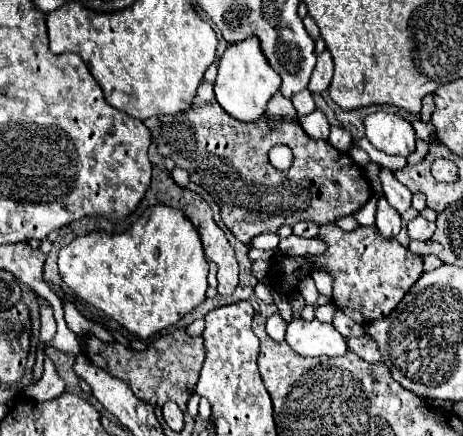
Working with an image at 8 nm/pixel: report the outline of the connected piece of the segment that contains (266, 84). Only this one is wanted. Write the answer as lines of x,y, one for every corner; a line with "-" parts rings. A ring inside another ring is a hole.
250,36
234,46
228,46
218,60
218,76
214,82
214,92
218,104
240,122
254,122
266,112
268,100
280,90
280,74
266,62
262,54
258,36

